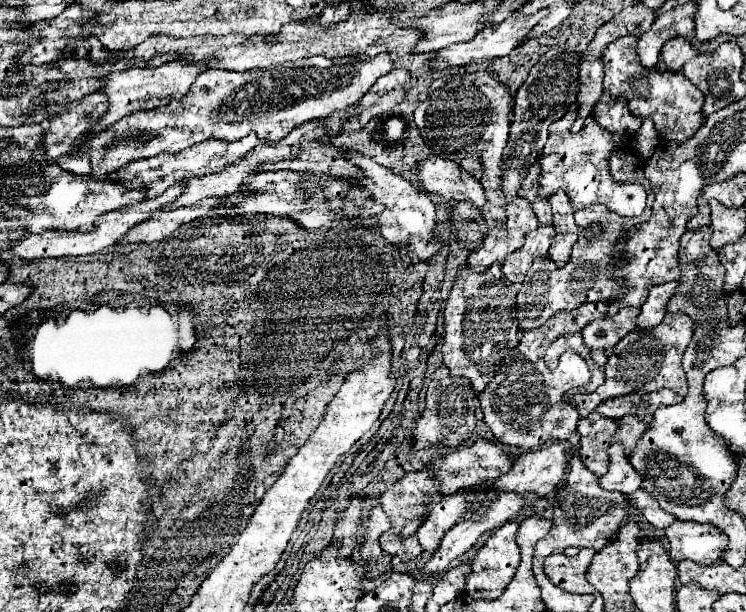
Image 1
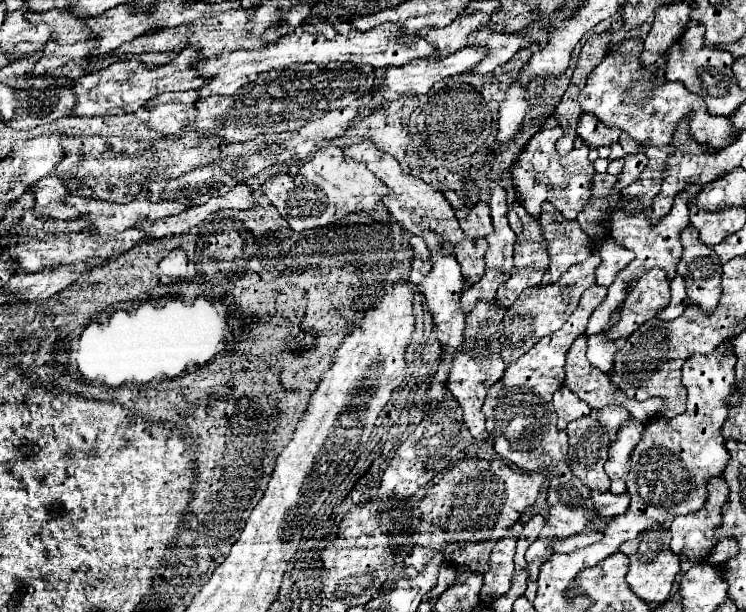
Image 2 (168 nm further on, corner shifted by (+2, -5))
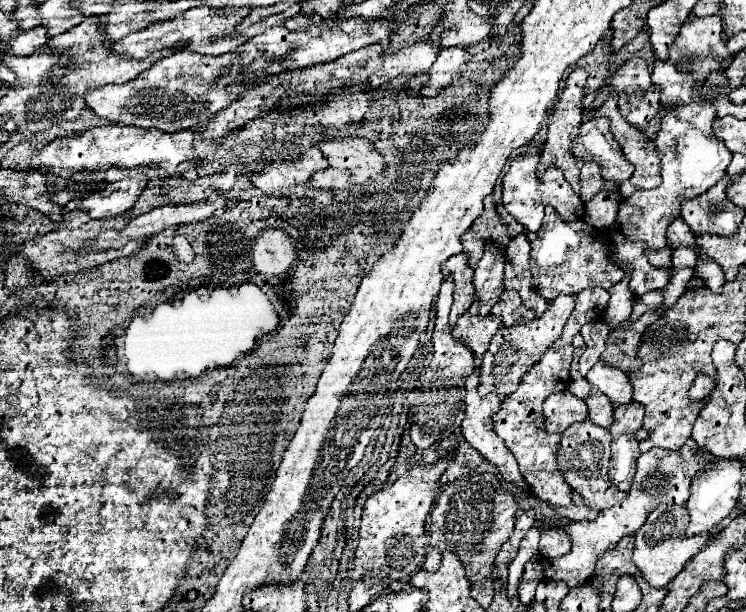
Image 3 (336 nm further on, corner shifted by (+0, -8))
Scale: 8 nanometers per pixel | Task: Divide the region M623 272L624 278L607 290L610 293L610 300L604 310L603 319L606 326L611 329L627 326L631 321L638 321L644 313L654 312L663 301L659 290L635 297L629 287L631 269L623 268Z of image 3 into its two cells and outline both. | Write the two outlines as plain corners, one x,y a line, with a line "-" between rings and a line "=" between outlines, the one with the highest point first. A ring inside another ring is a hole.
623,268
624,278
610,287
607,292
610,293
610,300
603,313
603,319
606,326
611,329
621,326
632,315
635,294
629,287
629,277
631,269
=
652,290
642,294
642,296
635,297
632,315
621,326
627,326
627,323
631,321
638,321
638,318
644,313
654,312
655,308
662,304
662,301
662,294
659,290

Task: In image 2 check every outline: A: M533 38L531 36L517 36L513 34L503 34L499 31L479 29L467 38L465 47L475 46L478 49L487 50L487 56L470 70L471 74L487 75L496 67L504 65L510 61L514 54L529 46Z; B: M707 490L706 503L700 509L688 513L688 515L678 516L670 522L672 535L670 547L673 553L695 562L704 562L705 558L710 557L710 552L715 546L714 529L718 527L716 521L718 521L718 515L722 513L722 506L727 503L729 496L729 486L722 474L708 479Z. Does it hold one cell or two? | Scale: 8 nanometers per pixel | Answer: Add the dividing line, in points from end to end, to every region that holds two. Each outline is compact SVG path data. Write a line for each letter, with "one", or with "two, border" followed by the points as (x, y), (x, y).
A: one
B: one

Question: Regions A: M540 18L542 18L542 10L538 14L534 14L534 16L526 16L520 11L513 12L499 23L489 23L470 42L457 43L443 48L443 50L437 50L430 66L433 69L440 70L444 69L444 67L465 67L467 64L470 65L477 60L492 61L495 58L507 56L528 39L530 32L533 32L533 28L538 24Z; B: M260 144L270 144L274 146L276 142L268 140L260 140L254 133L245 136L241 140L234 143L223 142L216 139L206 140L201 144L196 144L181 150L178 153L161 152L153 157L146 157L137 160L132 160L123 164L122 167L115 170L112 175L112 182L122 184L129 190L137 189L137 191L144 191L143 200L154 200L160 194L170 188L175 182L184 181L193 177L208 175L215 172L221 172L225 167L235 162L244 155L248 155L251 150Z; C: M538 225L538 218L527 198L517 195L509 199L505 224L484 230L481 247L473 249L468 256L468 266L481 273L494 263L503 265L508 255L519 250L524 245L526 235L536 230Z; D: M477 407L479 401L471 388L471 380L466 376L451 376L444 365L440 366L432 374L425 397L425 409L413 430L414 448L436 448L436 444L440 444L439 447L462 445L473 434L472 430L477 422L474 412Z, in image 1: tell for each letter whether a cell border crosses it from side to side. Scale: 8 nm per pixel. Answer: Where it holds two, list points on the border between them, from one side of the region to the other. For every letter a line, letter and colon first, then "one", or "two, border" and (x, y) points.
A: one
B: one
C: one
D: one

